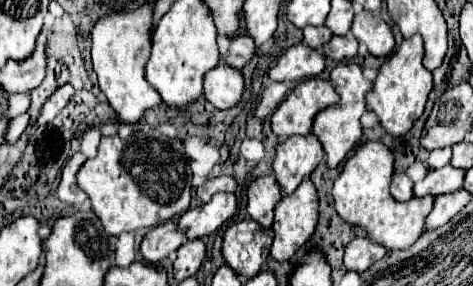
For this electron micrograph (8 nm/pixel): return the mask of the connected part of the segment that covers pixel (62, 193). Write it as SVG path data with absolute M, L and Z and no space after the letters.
M75 152L69 158L69 162L65 164L65 168L61 172L61 182L59 182L59 188L57 188L57 194L59 194L61 202L65 202L65 204L79 204L79 202L87 200L87 194L75 182L75 174L83 166L85 160L87 158L85 158L83 152Z

